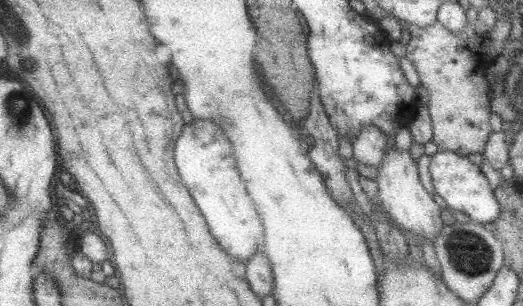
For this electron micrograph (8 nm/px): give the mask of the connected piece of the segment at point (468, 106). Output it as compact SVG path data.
M479 20L476 23L468 23L461 33L447 31L447 28L438 21L423 27L409 23L405 25L405 28L410 33L405 57L414 66L420 84L428 93L425 107L430 115L432 142L440 151L451 151L465 157L468 154L482 154L489 134L493 132L488 122L491 112L489 111L489 95L487 95L489 87L486 84L485 72L495 57L489 57L486 54L490 45L489 33L484 32L486 28Z

